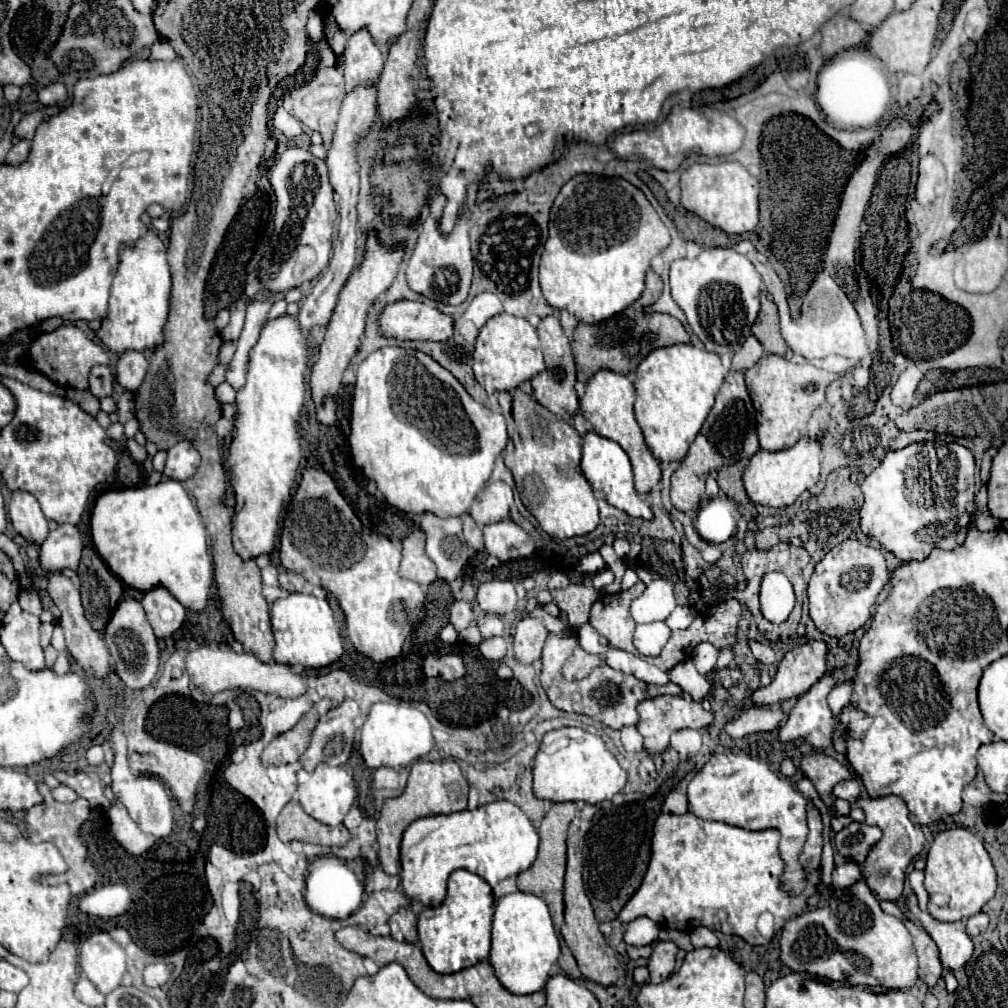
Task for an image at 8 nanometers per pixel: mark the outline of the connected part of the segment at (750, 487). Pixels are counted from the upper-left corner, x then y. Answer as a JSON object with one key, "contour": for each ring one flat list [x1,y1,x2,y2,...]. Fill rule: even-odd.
{"contour":[[803,437,801,441,797,441,793,447,789,449,781,449,781,451,763,451,759,449,751,461,749,467,743,473,743,483,745,483,745,491,749,495,749,499,753,503,759,505,767,505,767,507,785,507,785,505,793,505,795,499,815,487,815,483,819,481,819,451,821,451,821,441,811,441,809,437]]}

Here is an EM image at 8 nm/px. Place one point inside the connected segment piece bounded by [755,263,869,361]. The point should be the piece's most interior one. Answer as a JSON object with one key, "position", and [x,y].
{"position":[829,325]}

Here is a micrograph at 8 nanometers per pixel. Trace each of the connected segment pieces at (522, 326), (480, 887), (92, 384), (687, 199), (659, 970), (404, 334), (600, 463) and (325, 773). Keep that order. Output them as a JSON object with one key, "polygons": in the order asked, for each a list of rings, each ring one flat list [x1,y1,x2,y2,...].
{"polygons":[[[509,313,495,315,481,327,475,343,473,359,475,359,475,365,473,365,475,379,485,387,487,393,511,391,519,383,529,381,537,373,545,371,541,343,535,333,535,327,531,327,525,319,513,317]],[[457,869,449,877,447,897,439,907,427,907,417,920,419,944,427,963,437,973,457,973,489,957,491,919,493,919,493,891,479,875]],[[107,365,101,367,93,367,93,371,89,373,89,391,97,397,109,397,113,391,113,373]],[[695,163,681,175,681,205,731,235,753,231,759,221,759,181,741,163]],[[657,941,653,945,653,953,649,957,649,973,651,973,651,983,659,985,665,979,669,979,669,975,673,973,675,967,675,955,679,951,679,945,673,941]],[[397,301,387,305,379,315,377,325,383,337,393,337,397,341,445,341,453,335,453,319,419,301]],[[587,433,583,437,583,457,581,457,581,469,587,481,593,485,593,489,601,491,605,495,605,501,621,511,625,511,631,517,641,517,641,519,653,519,653,511,639,497,639,493,633,487,633,473,631,473,631,463,627,453,615,443,605,437,599,437,597,433]],[[321,763,311,773,299,769,297,781,299,781,299,803,305,809,305,813,309,813,313,819,317,819,329,827,343,823,349,809,357,803,357,789,355,789,353,775,349,771,345,771,343,767,331,767,327,763]]]}

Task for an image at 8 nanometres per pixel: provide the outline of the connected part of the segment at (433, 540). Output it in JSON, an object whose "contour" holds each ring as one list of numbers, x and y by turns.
{"contour":[[423,513,419,525,427,535,427,555,437,565,437,575,447,583,463,577,469,549,463,539,461,519,439,519,433,513]]}

